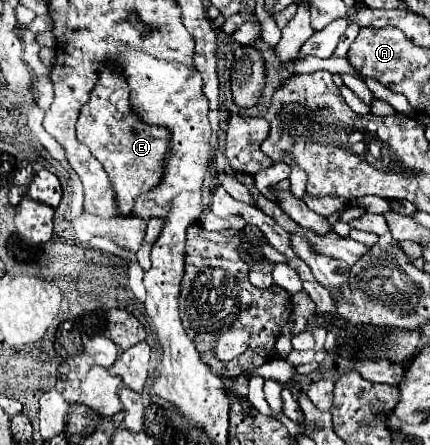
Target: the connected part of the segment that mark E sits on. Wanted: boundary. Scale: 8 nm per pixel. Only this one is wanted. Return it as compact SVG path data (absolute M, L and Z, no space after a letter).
M102 63L90 101L82 107L76 123L78 141L84 143L102 163L110 185L114 185L118 205L116 211L120 217L128 217L136 197L160 183L164 177L164 159L168 157L170 147L170 131L156 125L148 127L144 121L140 121L140 117L132 111L128 95L128 83L124 77L120 77L120 71L116 71L116 63Z

